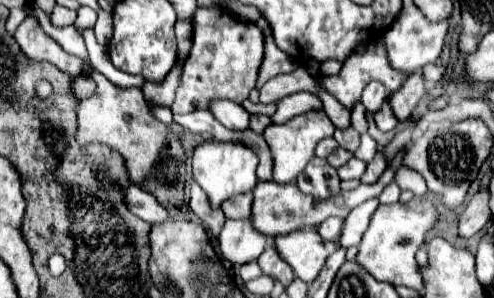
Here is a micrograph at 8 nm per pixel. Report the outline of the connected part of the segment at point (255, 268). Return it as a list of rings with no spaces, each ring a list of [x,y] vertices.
[[[251,261],[251,263],[245,263],[245,265],[239,267],[239,275],[241,275],[243,281],[249,281],[249,279],[255,279],[255,277],[263,275],[263,271],[261,271],[261,267],[257,265],[257,261]]]

